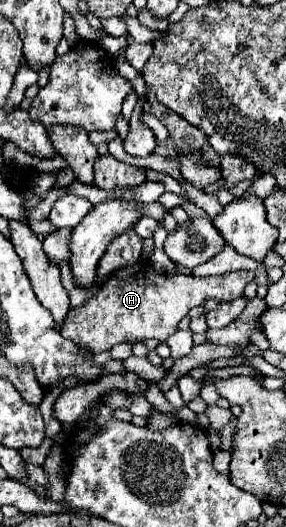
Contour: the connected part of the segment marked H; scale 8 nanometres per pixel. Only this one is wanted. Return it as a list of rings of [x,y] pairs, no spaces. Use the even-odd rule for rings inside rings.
[[[141,258],[133,266],[125,266],[125,268],[115,270],[113,274],[109,274],[109,278],[99,286],[99,290],[95,292],[93,298],[89,298],[81,306],[69,310],[69,314],[61,326],[61,334],[65,338],[85,346],[87,350],[95,350],[95,354],[111,350],[115,344],[121,344],[121,342],[135,344],[135,342],[147,340],[147,338],[157,338],[157,340],[165,342],[171,334],[177,332],[177,324],[189,314],[191,308],[201,306],[207,300],[231,302],[235,298],[241,298],[245,286],[253,278],[255,278],[255,274],[251,270],[235,270],[235,272],[227,272],[227,274],[219,274],[219,276],[205,276],[205,278],[185,276],[185,274],[165,274],[165,272],[157,272],[155,266],[151,264],[151,260]]]

